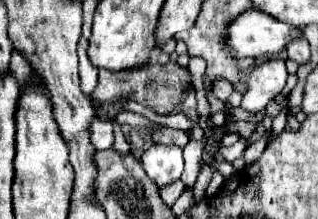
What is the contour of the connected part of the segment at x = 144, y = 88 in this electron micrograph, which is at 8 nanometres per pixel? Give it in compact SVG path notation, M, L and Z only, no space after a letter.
M169 62L165 66L159 64L145 64L145 68L137 68L137 72L105 72L99 70L99 84L93 90L91 98L97 104L111 104L121 98L135 100L147 108L151 108L157 114L173 114L185 94L185 88L189 86L189 72L183 70L179 64Z

